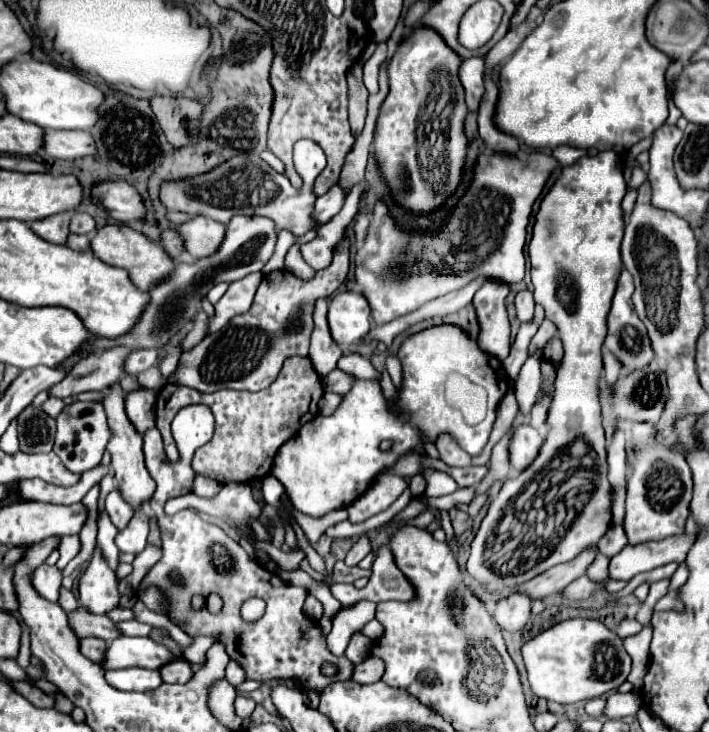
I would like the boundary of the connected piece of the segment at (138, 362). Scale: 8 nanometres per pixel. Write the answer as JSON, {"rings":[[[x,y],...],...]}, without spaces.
{"rings":[[[135,350],[127,356],[127,362],[123,362],[123,372],[129,376],[137,376],[139,372],[151,368],[155,360],[157,360],[157,350]]]}

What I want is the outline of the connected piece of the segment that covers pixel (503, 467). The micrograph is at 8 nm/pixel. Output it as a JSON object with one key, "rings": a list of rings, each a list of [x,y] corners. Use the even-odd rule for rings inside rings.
{"rings":[[[513,428],[495,444],[493,448],[493,456],[491,456],[491,462],[489,462],[489,474],[487,478],[477,486],[477,492],[485,492],[495,480],[501,480],[509,474],[509,440],[511,440],[511,434],[513,434]]]}

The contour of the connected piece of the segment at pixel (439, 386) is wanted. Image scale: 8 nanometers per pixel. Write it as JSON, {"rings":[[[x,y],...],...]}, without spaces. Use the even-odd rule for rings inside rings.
{"rings":[[[439,324],[407,336],[399,346],[397,358],[403,366],[403,382],[393,404],[385,400],[379,380],[357,380],[335,414],[317,416],[303,424],[301,430],[279,448],[271,472],[283,484],[293,506],[303,514],[319,518],[333,510],[347,508],[401,456],[409,452],[425,456],[425,438],[435,442],[441,434],[449,434],[467,454],[479,454],[487,444],[495,422],[495,402],[509,390],[503,364],[495,356],[483,352],[477,340],[469,338],[461,326]],[[455,370],[471,382],[481,384],[489,394],[489,412],[477,426],[465,424],[463,416],[445,402],[445,380],[447,374]],[[383,440],[393,440],[389,452],[379,452]]]}

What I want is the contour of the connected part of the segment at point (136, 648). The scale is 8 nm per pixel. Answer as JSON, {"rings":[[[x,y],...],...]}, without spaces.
{"rings":[[[119,636],[115,642],[107,644],[105,658],[101,666],[105,670],[119,670],[129,666],[159,670],[163,664],[175,660],[175,656],[151,638],[127,638]]]}

